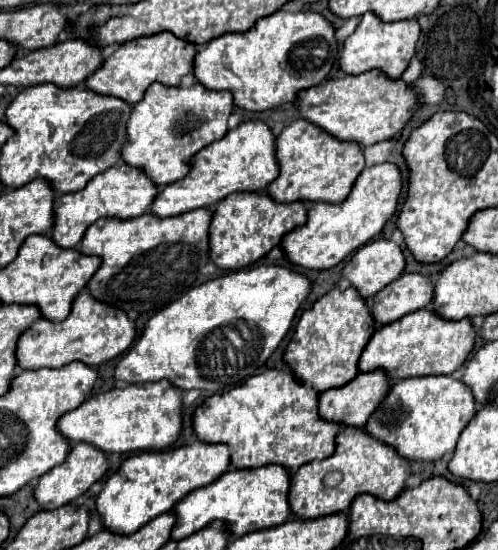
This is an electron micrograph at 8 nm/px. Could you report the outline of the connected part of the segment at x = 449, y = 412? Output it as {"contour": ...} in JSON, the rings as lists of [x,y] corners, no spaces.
{"contour":[[[416,376],[400,380],[392,386],[386,400],[378,406],[378,410],[370,416],[366,422],[366,432],[374,438],[394,446],[400,456],[410,460],[438,460],[446,452],[454,452],[460,432],[466,428],[466,424],[476,414],[476,400],[472,398],[472,392],[466,390],[464,382],[454,380],[452,376]]]}

